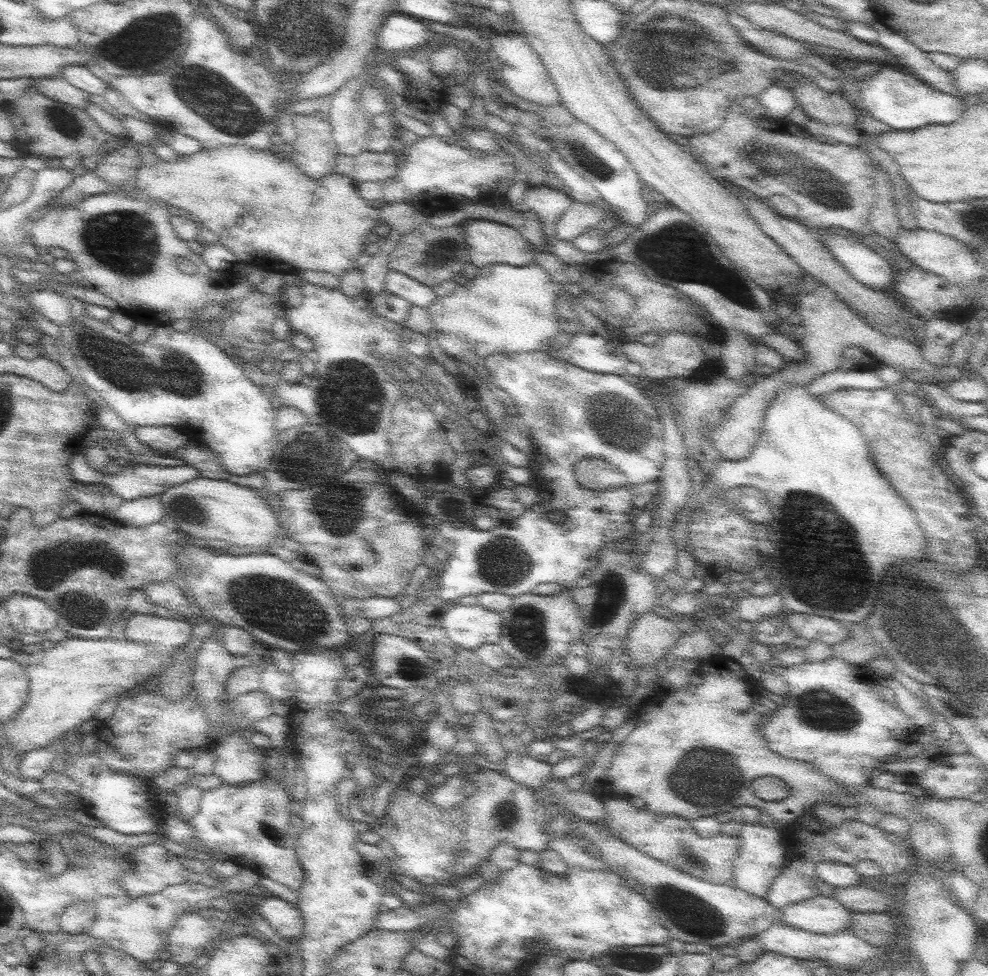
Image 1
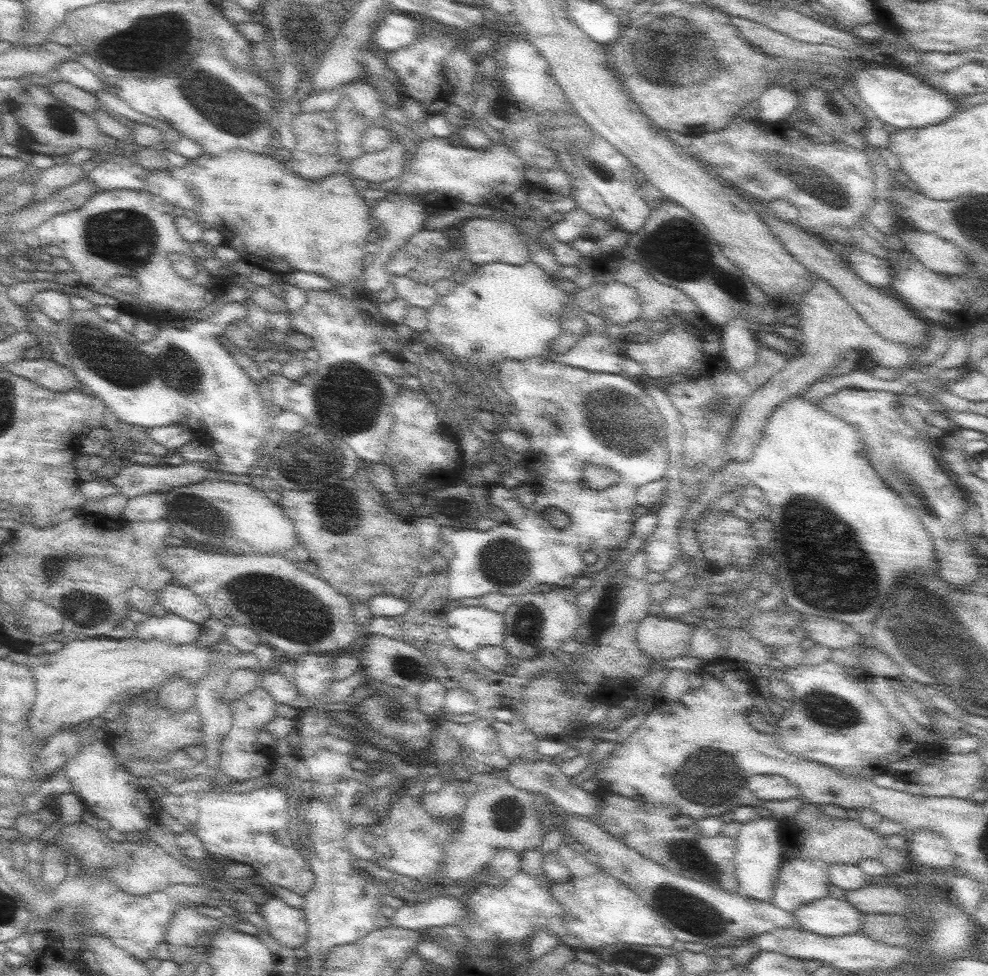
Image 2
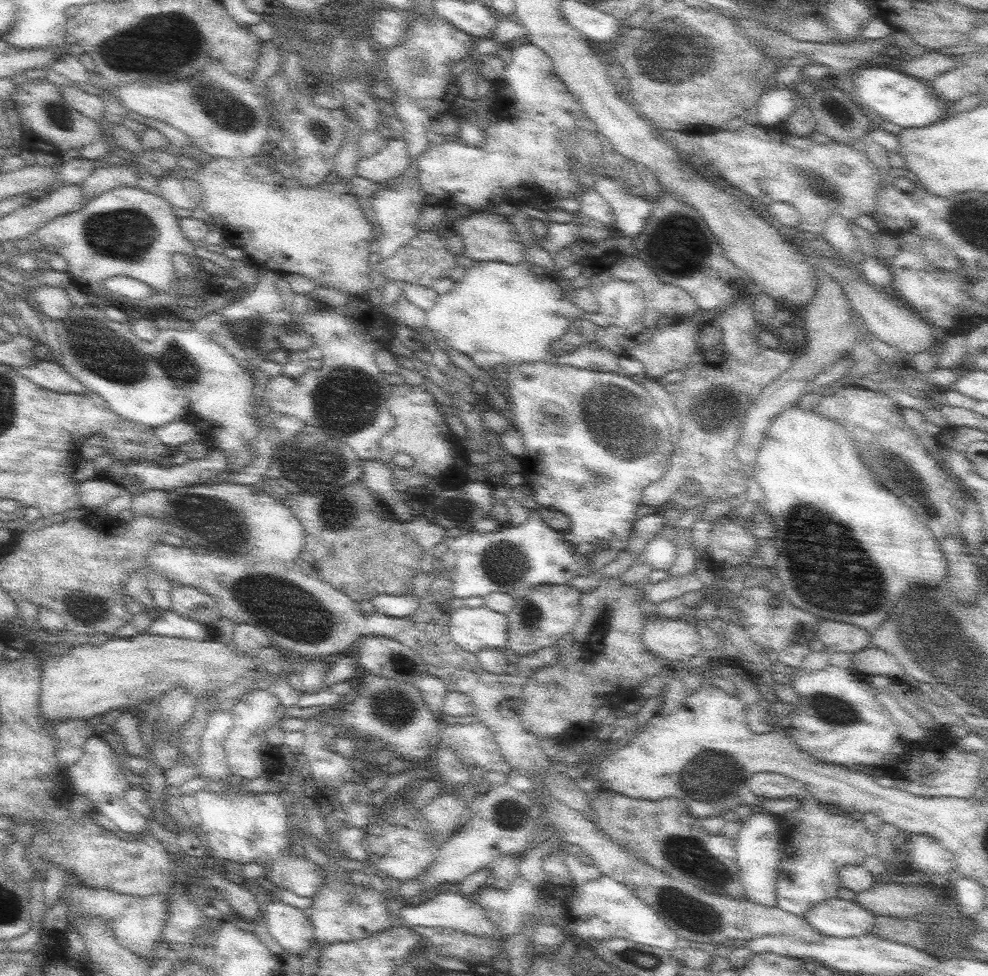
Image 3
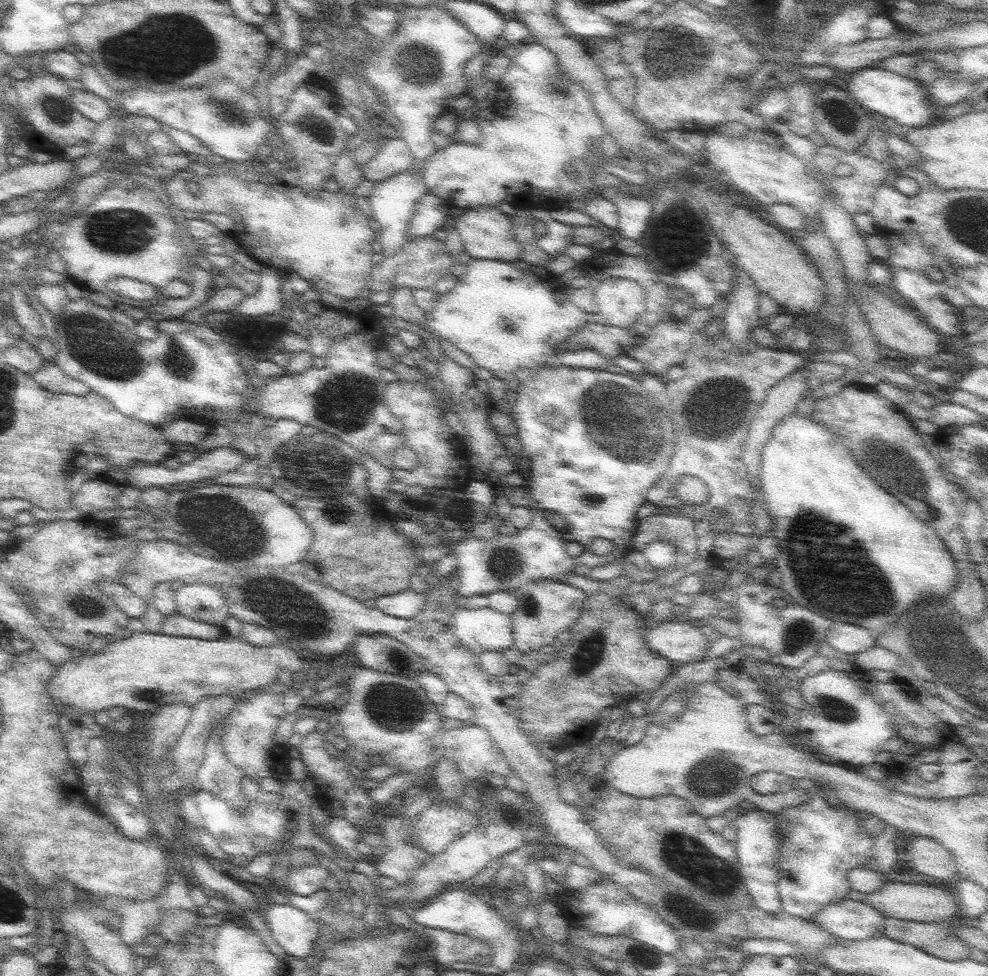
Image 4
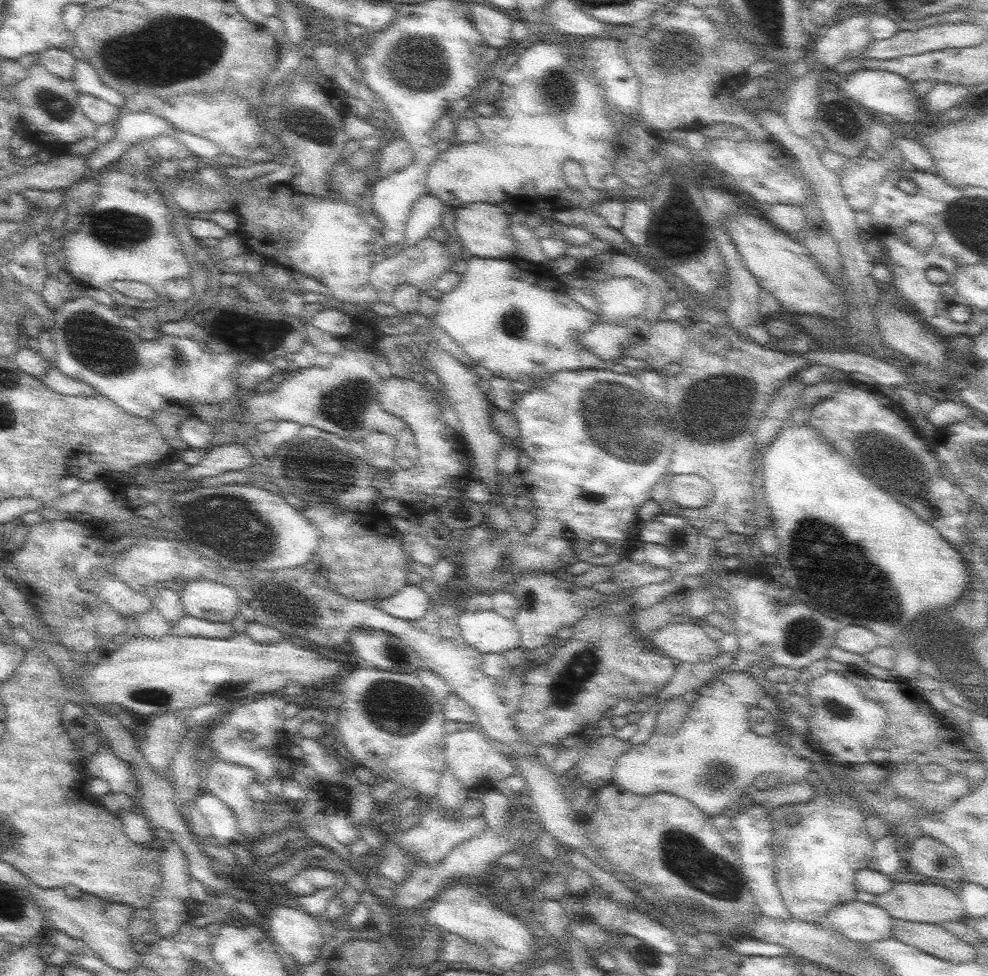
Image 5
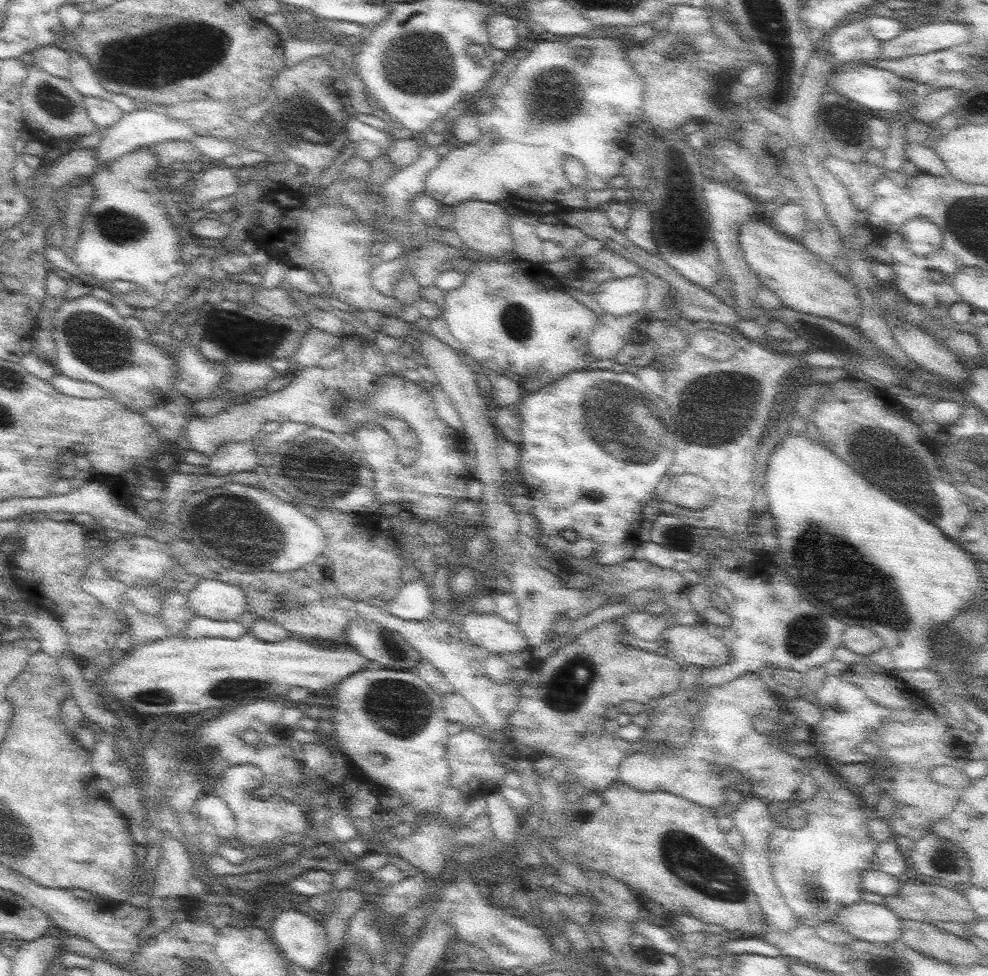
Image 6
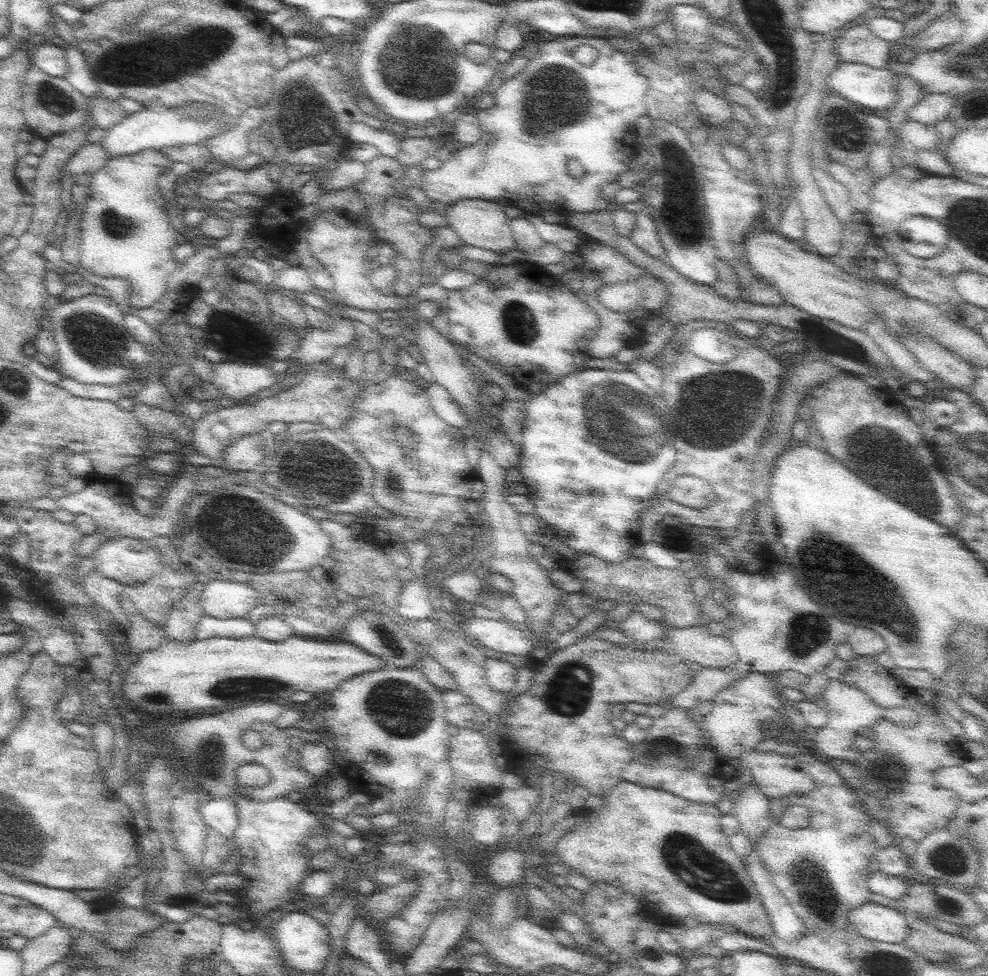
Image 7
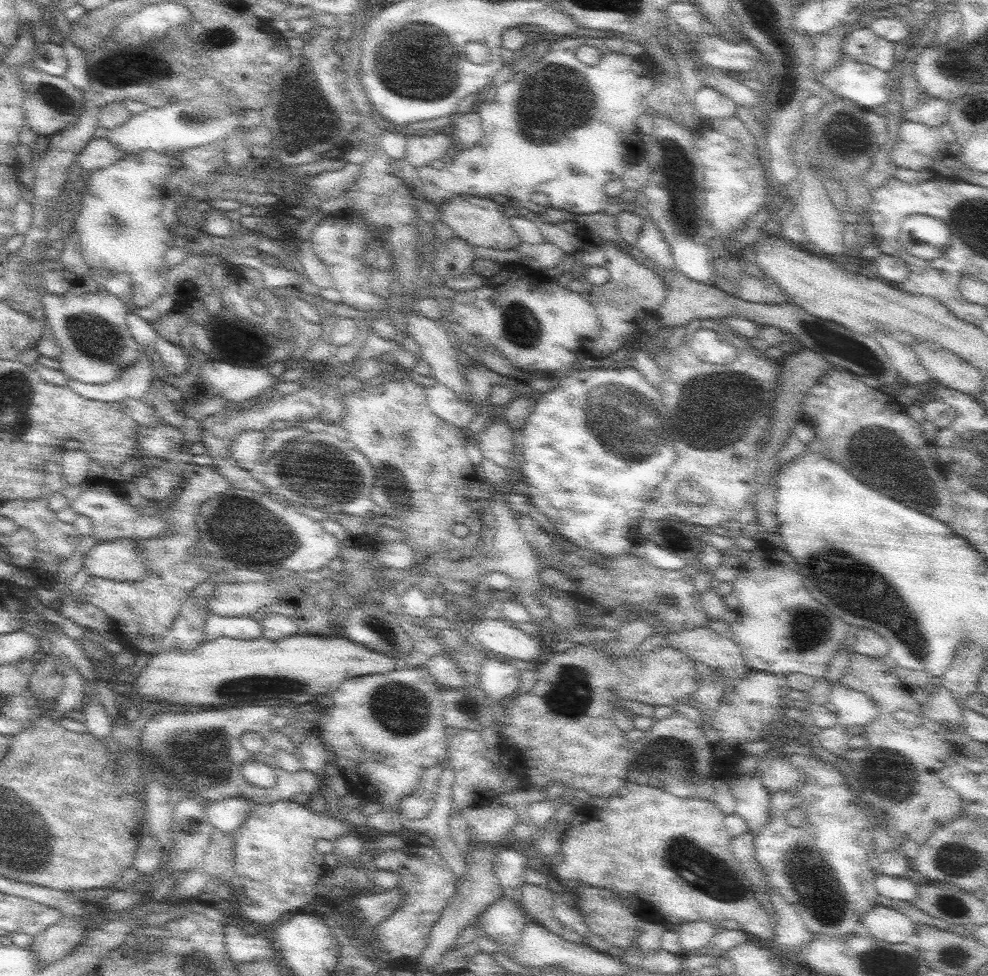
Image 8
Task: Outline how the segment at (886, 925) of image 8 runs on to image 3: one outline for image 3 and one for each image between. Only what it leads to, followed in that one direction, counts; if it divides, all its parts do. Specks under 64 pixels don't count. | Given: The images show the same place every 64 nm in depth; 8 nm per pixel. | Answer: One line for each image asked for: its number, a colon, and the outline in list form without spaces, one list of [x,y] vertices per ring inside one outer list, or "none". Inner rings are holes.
3: [[[841,898],[823,900],[811,906],[811,910],[807,910],[801,918],[805,918],[805,922],[811,924],[819,934],[831,938],[859,938],[869,934],[875,920],[875,916],[857,902]]]
4: [[[847,898],[823,906],[811,922],[819,924],[819,928],[825,928],[829,934],[835,934],[837,940],[867,940],[883,934],[883,914],[865,902],[855,902]]]
5: [[[851,900],[829,910],[823,924],[829,924],[851,942],[865,944],[891,938],[891,920],[881,906]]]
6: [[[859,900],[851,906],[841,908],[831,922],[853,934],[857,940],[877,946],[901,938],[901,920],[883,904],[869,904]]]
7: [[[865,902],[863,906],[849,910],[847,924],[849,928],[857,930],[863,938],[887,944],[905,942],[909,932],[907,918],[901,912],[873,902]]]

